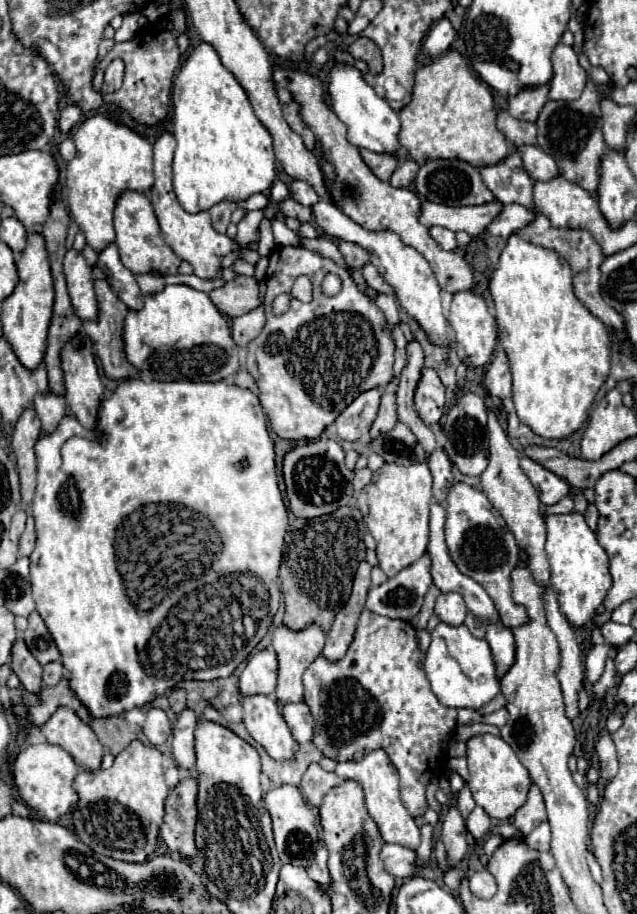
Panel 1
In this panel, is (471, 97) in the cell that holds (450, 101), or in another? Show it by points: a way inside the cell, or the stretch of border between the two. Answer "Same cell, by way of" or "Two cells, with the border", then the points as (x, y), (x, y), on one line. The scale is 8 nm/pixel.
Same cell, by way of (461, 104)

